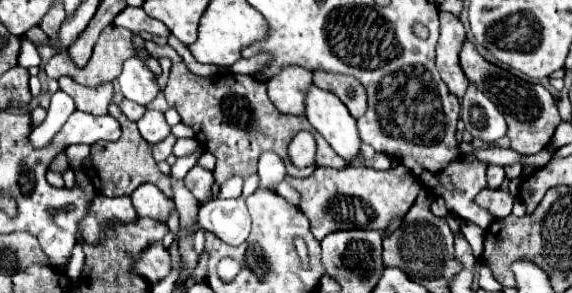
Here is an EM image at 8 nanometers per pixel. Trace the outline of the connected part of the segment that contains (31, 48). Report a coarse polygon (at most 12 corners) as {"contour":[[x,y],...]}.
{"contour":[[21,38],[19,66],[39,66],[41,58],[27,38]]}

